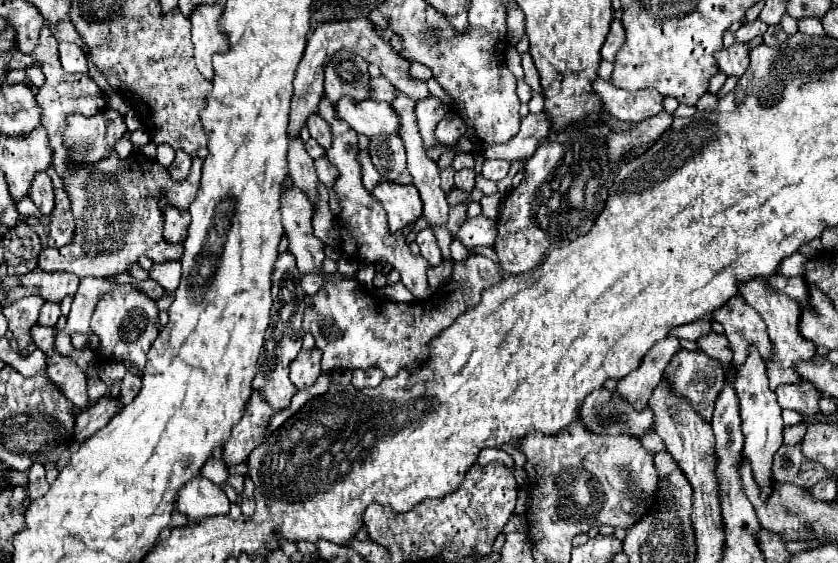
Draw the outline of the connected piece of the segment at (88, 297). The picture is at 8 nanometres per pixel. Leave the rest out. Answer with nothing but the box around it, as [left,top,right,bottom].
[68,278,114,334]

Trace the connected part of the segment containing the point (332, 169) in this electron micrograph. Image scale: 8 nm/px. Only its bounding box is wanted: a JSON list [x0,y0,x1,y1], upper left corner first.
[314,156,338,188]

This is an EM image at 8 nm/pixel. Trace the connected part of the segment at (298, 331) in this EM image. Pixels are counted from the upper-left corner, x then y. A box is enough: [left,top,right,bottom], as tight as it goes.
[252,252,304,412]

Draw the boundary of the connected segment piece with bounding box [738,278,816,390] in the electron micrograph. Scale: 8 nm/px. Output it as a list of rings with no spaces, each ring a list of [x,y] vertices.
[[[756,278],[754,282],[742,282],[742,288],[738,288],[738,292],[762,316],[762,320],[768,328],[768,336],[770,336],[772,352],[774,352],[774,356],[770,358],[770,362],[766,366],[768,380],[770,380],[770,390],[776,390],[782,384],[796,384],[800,378],[796,376],[792,366],[798,364],[798,362],[808,362],[816,354],[816,346],[810,340],[804,340],[798,332],[798,320],[800,320],[798,302],[794,302],[792,298],[786,298],[784,294],[778,294],[776,290],[770,290],[770,286],[766,286],[764,278],[760,278],[760,280]]]

